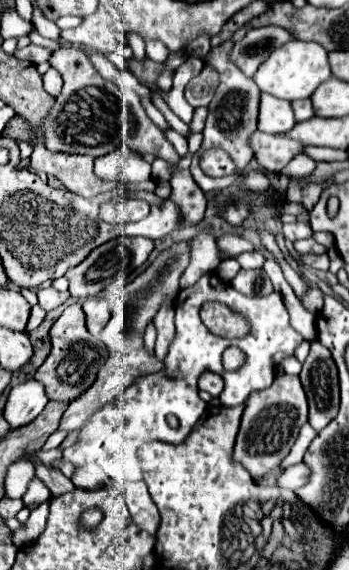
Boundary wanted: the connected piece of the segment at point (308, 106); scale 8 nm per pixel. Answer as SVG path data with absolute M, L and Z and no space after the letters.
M294 100L292 106L294 106L294 114L296 114L296 120L298 122L308 120L308 118L314 116L314 108L312 108L312 102L310 100Z

